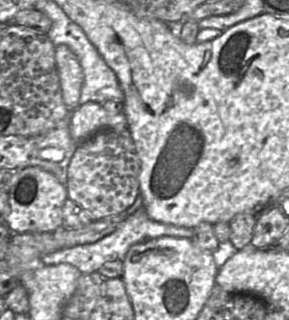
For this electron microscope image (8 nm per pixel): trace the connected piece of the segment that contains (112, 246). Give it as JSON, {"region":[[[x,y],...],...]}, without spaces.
{"region":[[[140,208],[121,223],[115,231],[100,240],[43,255],[41,256],[41,260],[46,265],[68,263],[76,267],[81,274],[90,274],[98,271],[105,262],[116,259],[124,261],[126,253],[134,244],[164,236],[191,239],[193,236],[193,228],[154,221],[148,216],[144,208]]]}

